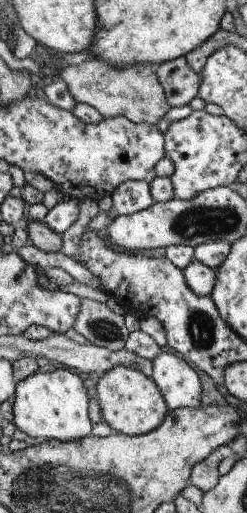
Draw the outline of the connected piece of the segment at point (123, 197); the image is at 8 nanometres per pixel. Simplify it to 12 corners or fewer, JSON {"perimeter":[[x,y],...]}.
{"perimeter":[[149,182],[122,183],[111,197],[119,214],[155,203]]}

